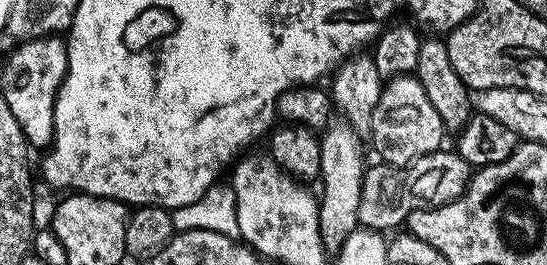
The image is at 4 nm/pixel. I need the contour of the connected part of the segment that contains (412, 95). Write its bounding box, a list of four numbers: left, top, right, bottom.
[370,75,445,165]

